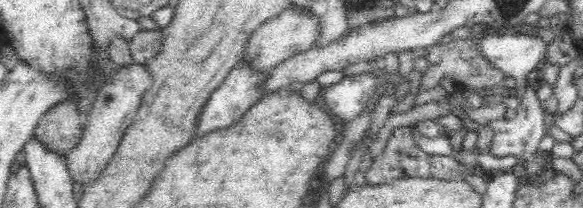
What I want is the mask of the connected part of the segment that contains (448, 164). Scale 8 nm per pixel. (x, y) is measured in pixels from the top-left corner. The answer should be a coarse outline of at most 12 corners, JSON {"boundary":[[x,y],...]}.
{"boundary":[[410,127],[394,128],[366,183],[400,178],[453,181],[467,167],[422,151]]}

